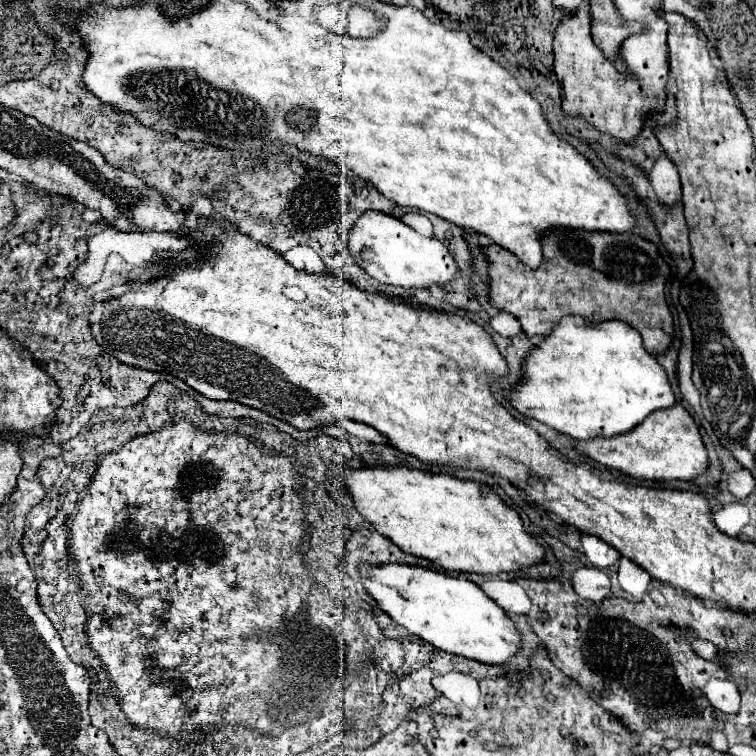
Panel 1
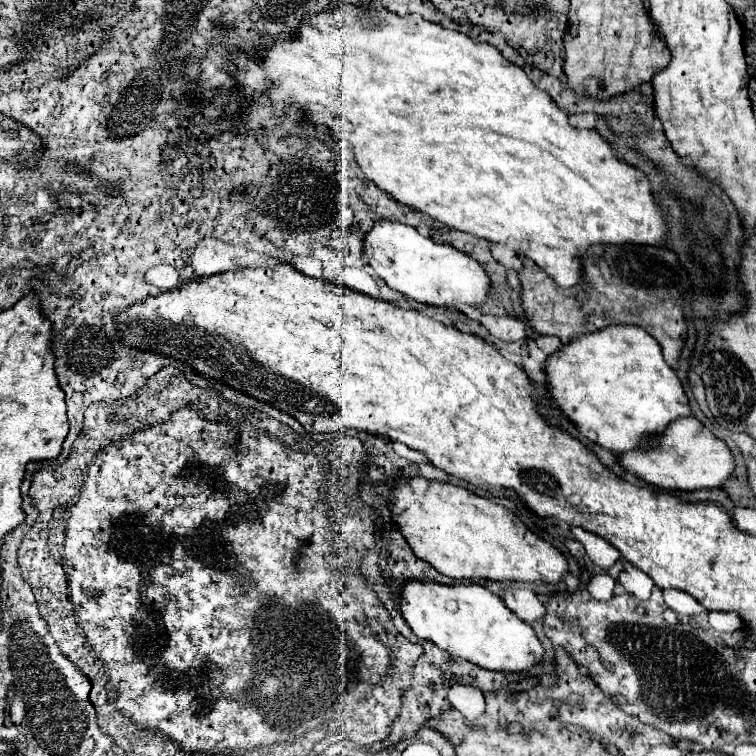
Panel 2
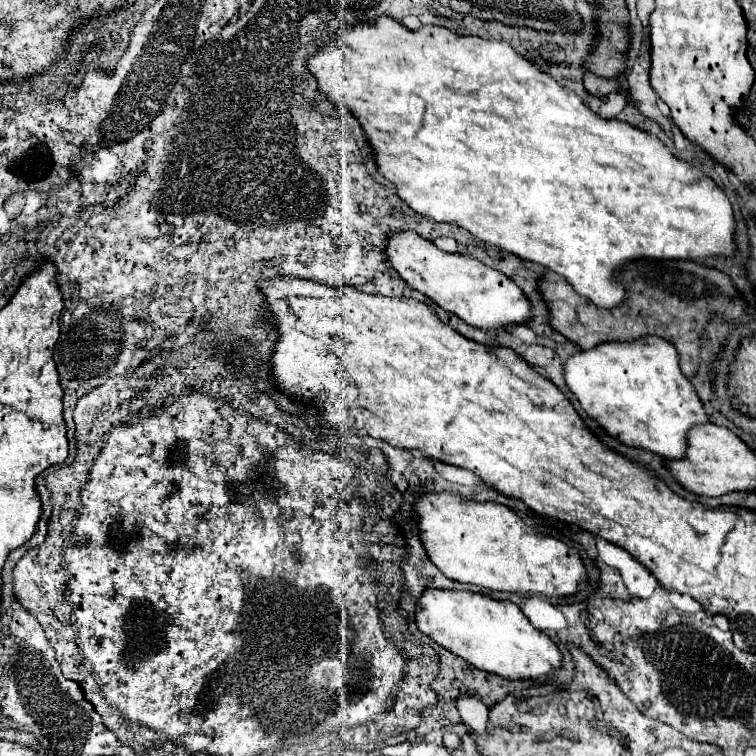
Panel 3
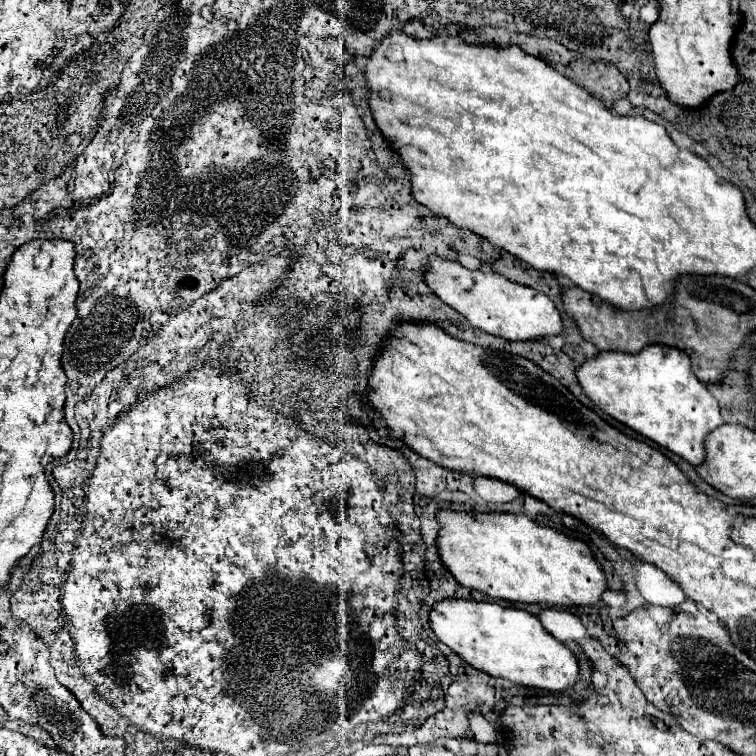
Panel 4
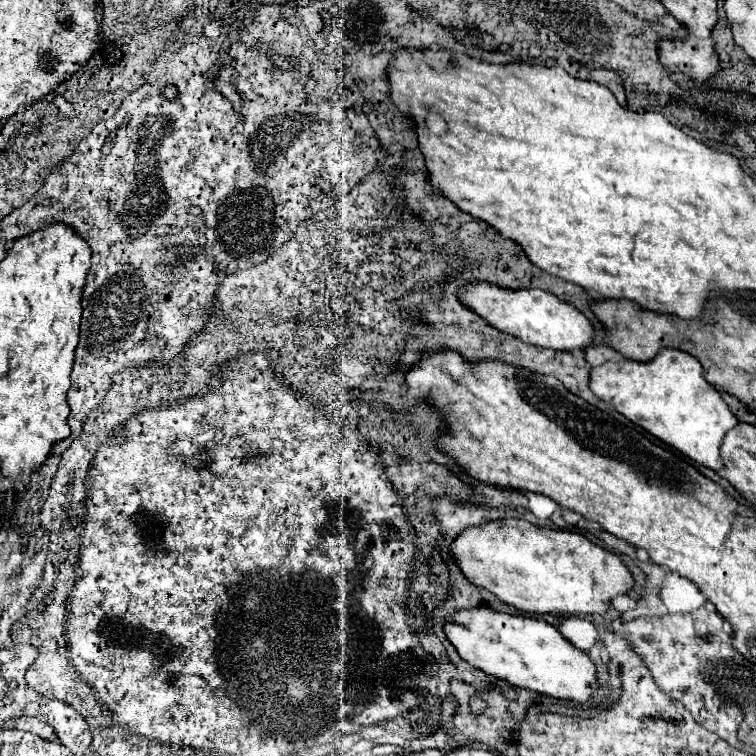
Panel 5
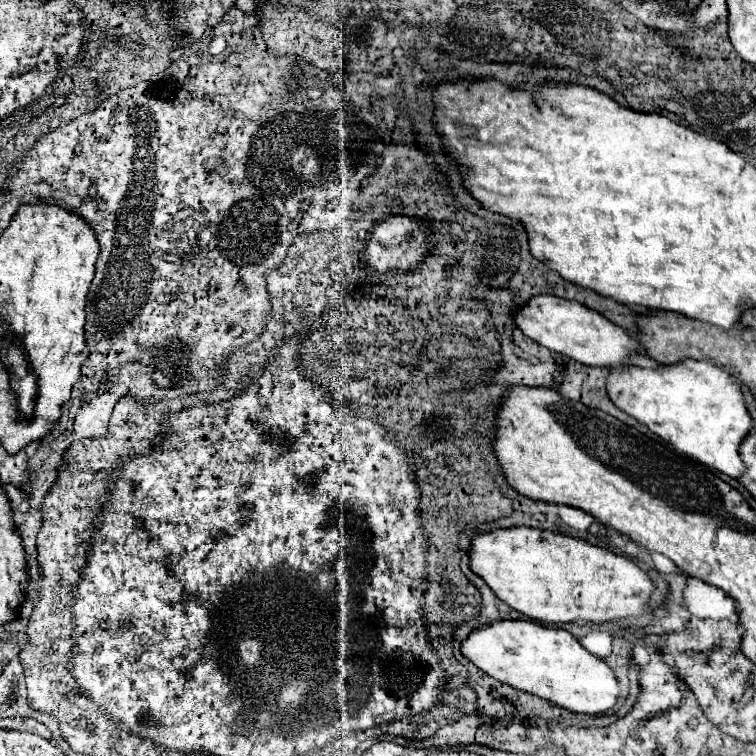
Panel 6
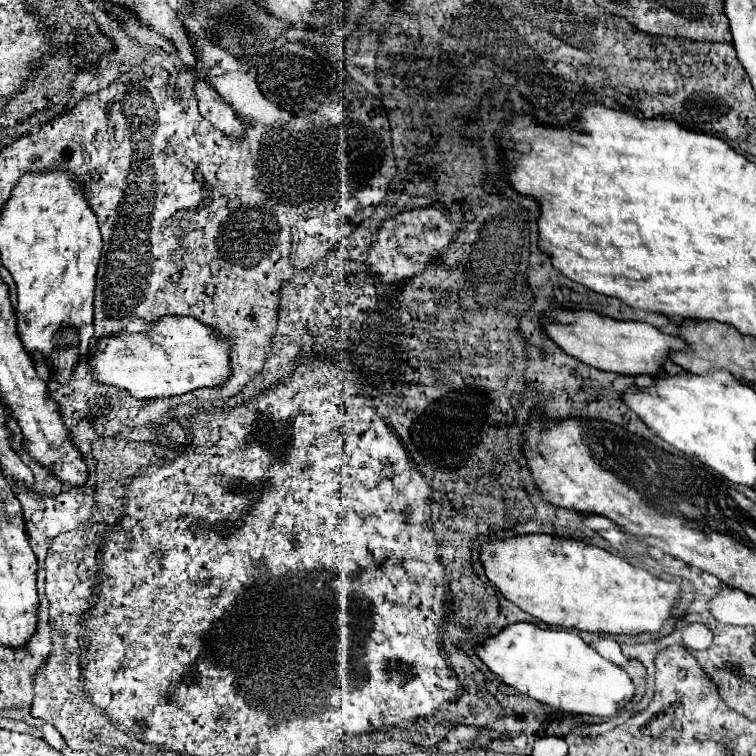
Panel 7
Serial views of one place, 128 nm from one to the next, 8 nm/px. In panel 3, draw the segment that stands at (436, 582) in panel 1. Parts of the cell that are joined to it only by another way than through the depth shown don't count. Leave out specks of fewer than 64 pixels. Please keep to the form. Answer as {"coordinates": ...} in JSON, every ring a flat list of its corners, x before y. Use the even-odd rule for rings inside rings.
{"coordinates":[[428,588,416,602,416,626,436,644,464,658,478,670,508,680,544,678,560,668,562,654,556,644,536,630,520,608,508,600,494,600,480,592]]}

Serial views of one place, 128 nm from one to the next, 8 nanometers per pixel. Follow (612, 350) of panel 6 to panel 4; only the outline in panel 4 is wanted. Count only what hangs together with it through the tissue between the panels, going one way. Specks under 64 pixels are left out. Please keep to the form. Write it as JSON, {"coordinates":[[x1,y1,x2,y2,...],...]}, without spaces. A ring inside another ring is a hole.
{"coordinates":[[430,256,424,272,424,282,442,302,460,312,474,328,480,328,492,336,508,340,528,340,562,334,560,314,546,294,512,282,500,274,470,270,464,268,460,262]]}

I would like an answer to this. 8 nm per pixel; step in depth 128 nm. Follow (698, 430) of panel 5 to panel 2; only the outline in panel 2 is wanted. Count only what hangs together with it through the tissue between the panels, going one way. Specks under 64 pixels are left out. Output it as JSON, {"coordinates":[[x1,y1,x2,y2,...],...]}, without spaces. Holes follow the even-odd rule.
{"coordinates":[[632,324,602,328,600,332,592,332,588,336,576,336,570,344,562,344,546,360,546,384,546,400,554,400,554,406,578,428,584,438,616,454,638,448,644,436,660,436,672,420,692,416,682,384,676,372,664,362,660,344,646,330]]}

